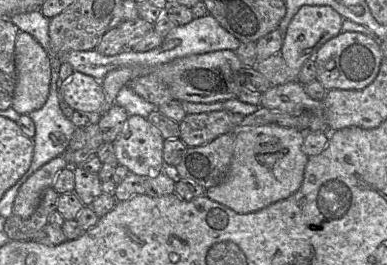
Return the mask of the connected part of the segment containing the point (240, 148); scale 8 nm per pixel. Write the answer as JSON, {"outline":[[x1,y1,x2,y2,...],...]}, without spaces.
{"outline":[[266,124,238,130,231,164,225,179,206,192,206,197,218,202,239,214,262,210,280,200,284,200,300,189,308,155,303,151,304,132,297,128]]}

